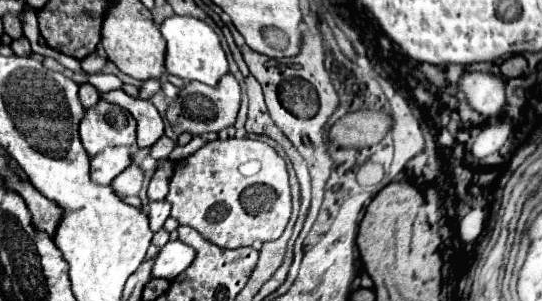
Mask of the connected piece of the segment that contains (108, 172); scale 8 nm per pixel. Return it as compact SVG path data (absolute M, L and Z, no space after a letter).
M107 147L91 159L91 179L109 185L115 175L131 165L133 147Z

